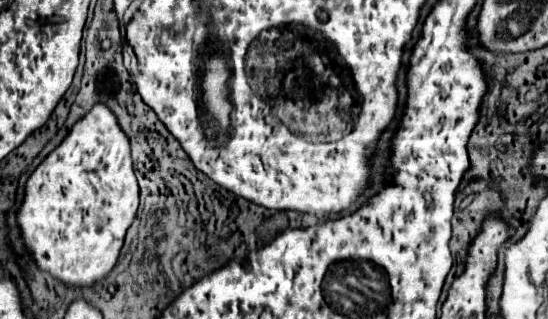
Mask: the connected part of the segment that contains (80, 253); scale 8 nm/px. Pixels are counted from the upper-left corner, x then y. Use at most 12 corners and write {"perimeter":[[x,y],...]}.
{"perimeter":[[96,102],[26,182],[28,256],[70,288],[138,210],[130,138]]}

